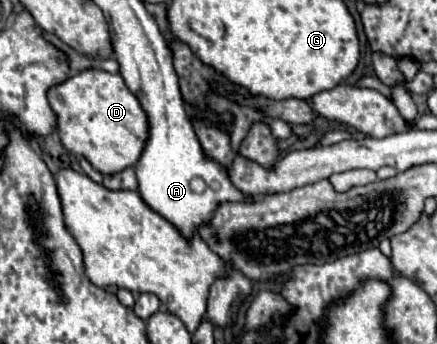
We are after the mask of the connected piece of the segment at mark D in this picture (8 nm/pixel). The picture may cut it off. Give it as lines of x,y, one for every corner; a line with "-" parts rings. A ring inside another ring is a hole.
86,68
66,78
62,84
52,86
48,90
48,100
58,118
58,136
68,152
84,156
102,174
114,174
138,162
144,150
144,142
148,138
148,122
140,102
136,102
136,96
126,88
124,78
120,78
120,74
110,74
98,68

